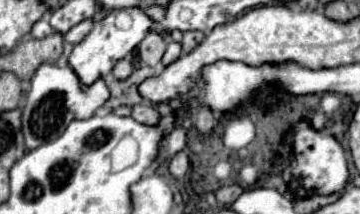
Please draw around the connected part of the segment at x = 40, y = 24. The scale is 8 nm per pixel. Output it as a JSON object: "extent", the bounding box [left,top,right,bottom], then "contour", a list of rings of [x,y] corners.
{"extent":[31,17,53,39],"contour":[[[47,17],[39,19],[39,21],[33,25],[33,29],[31,29],[31,35],[33,35],[33,37],[37,37],[37,39],[41,39],[41,37],[47,37],[47,35],[51,35],[51,33],[53,33],[53,27],[49,25]]]}

